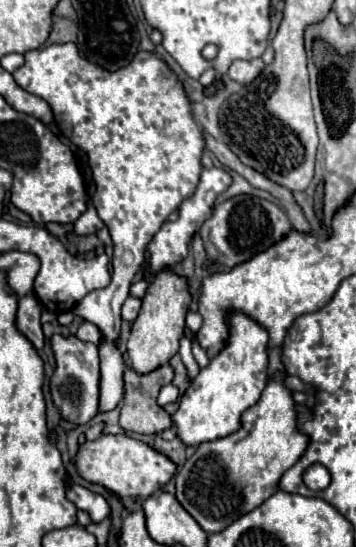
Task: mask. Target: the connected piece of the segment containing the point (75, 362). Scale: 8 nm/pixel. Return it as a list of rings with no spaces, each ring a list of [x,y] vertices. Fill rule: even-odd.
[[[52,337],[52,349],[56,355],[56,371],[50,383],[52,399],[60,407],[62,417],[76,425],[88,423],[98,413],[98,391],[100,391],[100,359],[94,343],[84,343],[78,337]]]

